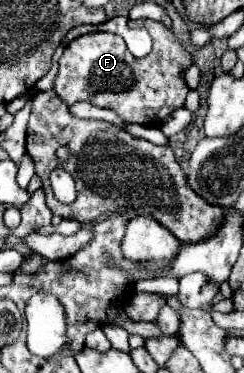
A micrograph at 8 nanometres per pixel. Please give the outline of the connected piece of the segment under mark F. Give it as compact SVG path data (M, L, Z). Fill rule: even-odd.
M143 20L143 22L137 22L137 26L145 28L149 32L149 36L153 38L153 50L143 58L135 58L129 52L125 40L117 34L93 32L93 34L75 38L65 48L63 56L59 58L59 74L55 78L55 92L59 94L59 98L63 102L67 102L69 106L75 104L77 100L85 100L99 108L113 110L125 122L135 122L135 124L143 124L143 126L161 126L161 122L167 120L167 116L171 116L173 110L181 108L185 104L185 96L189 92L189 86L181 78L181 74L193 64L193 56L183 48L179 38L165 24L161 24L157 20Z

